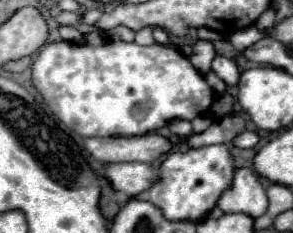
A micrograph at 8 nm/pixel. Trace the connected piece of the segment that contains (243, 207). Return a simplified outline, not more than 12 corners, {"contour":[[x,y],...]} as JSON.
{"contour":[[235,169],[223,213],[261,217],[267,193],[251,169]]}

